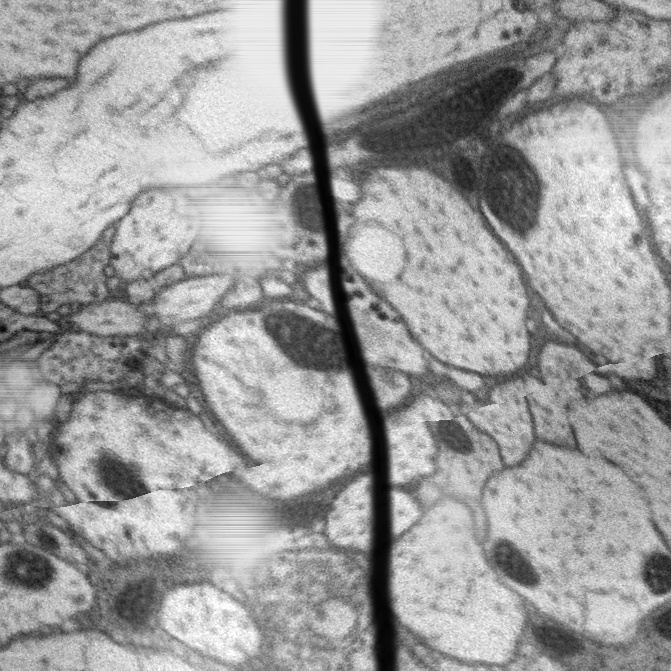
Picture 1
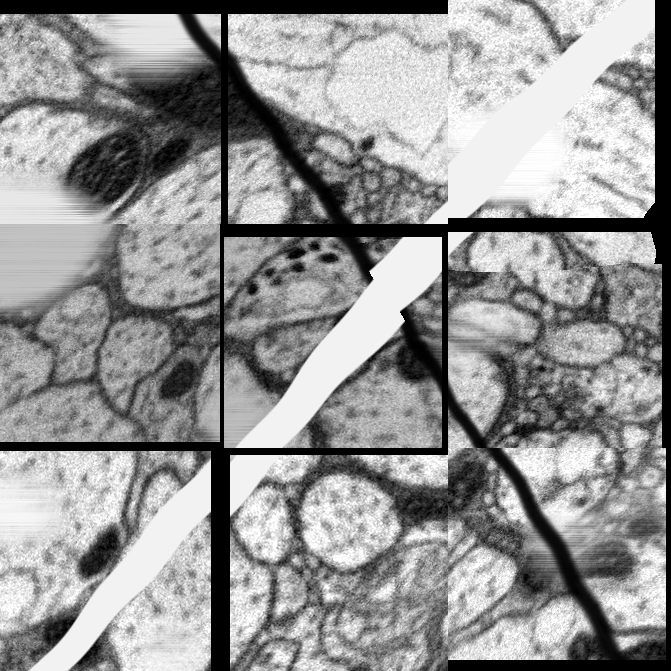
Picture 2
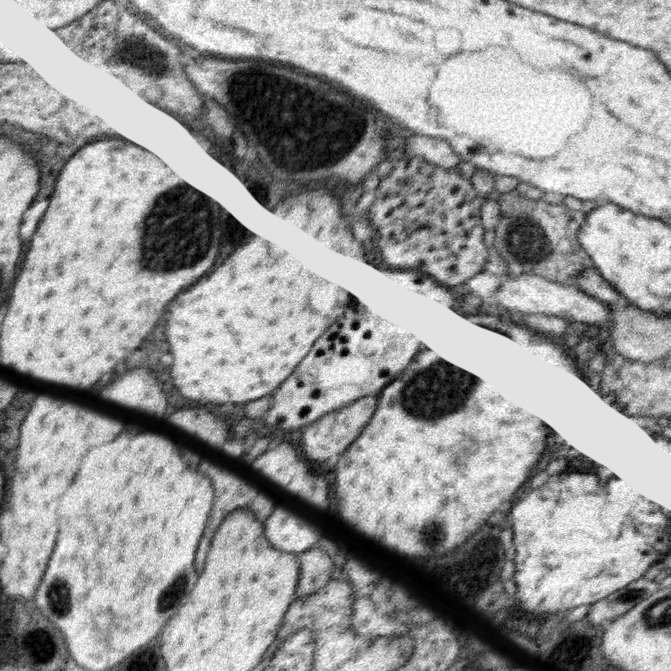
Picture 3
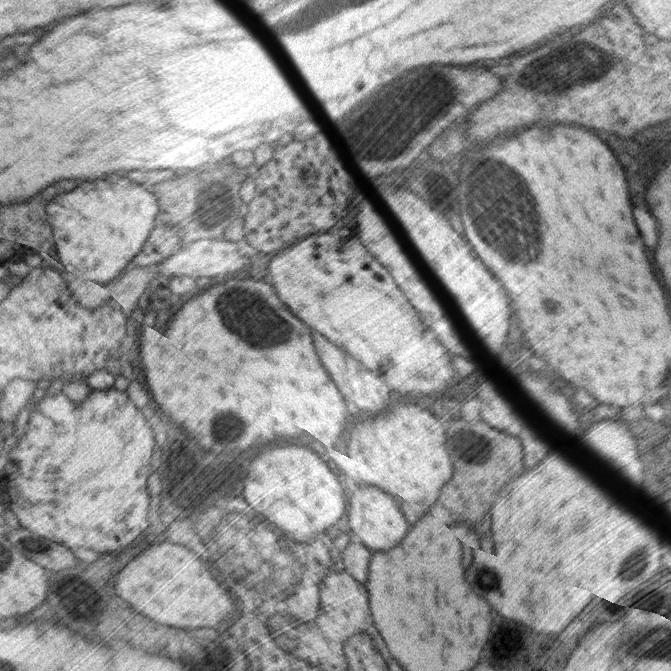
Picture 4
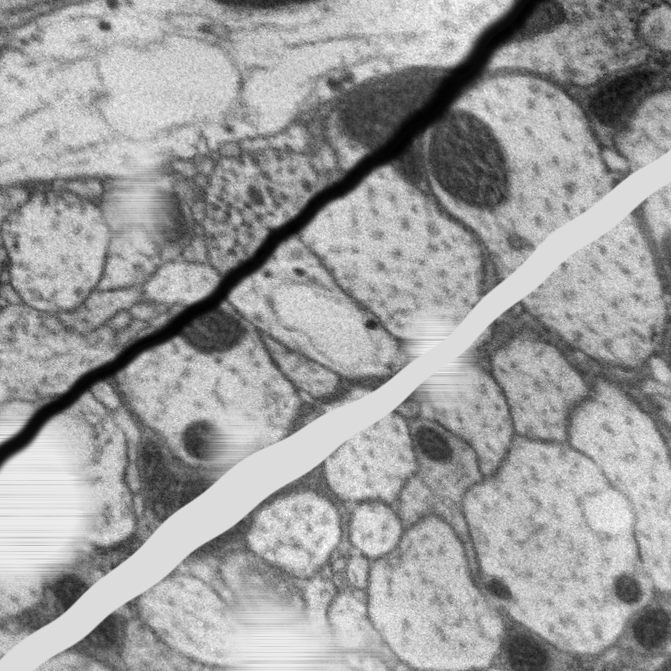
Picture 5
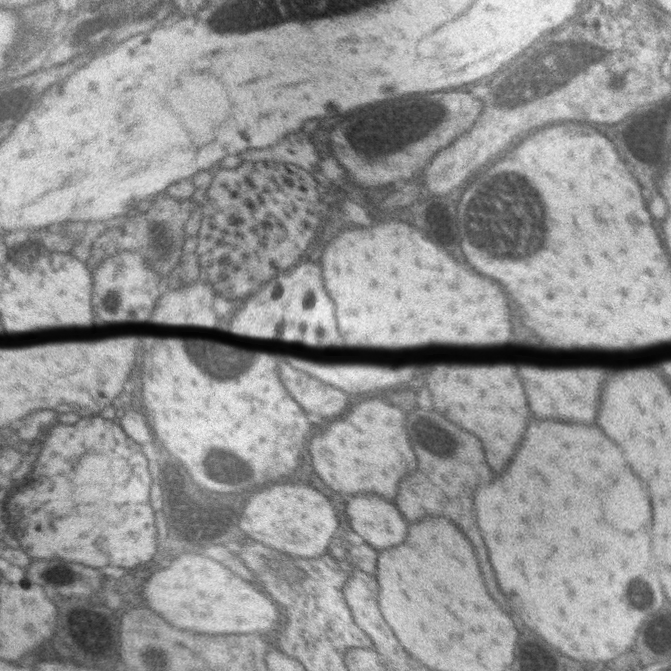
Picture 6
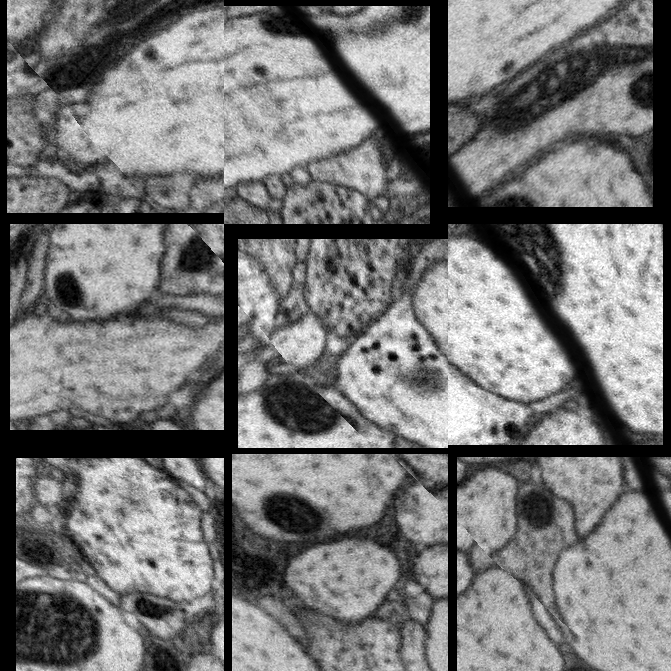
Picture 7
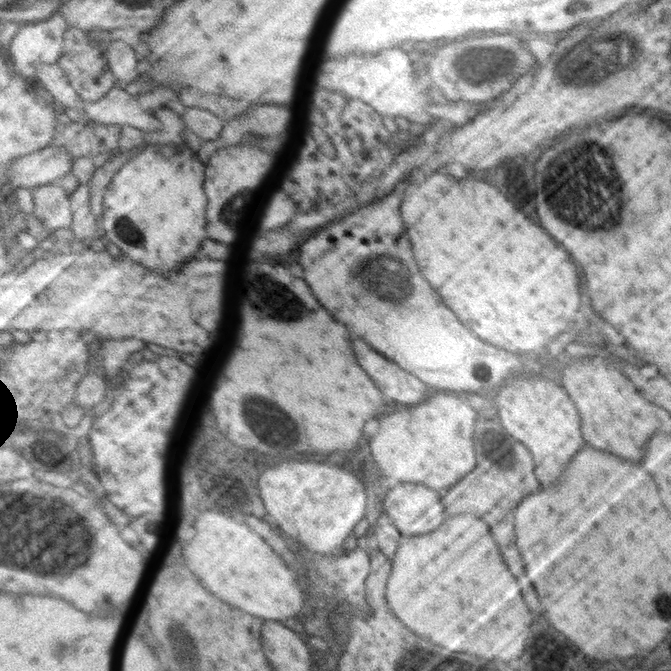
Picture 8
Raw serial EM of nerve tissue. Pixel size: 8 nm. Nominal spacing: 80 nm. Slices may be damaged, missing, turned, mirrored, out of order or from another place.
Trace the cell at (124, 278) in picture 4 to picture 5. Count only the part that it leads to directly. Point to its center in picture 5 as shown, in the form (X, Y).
(102, 305)

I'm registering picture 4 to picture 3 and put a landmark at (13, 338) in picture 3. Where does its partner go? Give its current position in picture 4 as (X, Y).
(659, 342)

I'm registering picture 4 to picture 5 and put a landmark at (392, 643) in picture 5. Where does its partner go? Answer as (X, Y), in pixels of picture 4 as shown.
(389, 644)

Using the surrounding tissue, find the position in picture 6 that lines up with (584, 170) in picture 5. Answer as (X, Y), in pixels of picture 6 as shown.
(617, 205)

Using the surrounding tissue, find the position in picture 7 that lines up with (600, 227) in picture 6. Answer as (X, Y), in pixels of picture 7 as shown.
(613, 271)

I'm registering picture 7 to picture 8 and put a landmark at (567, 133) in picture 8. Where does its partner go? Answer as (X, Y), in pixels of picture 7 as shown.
(488, 197)

